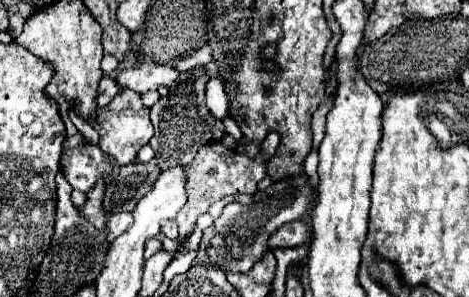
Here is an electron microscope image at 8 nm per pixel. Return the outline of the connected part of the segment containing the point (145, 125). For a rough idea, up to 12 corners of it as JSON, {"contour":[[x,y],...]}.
{"contour":[[123,89],[97,109],[99,147],[117,165],[153,137],[149,107]]}

